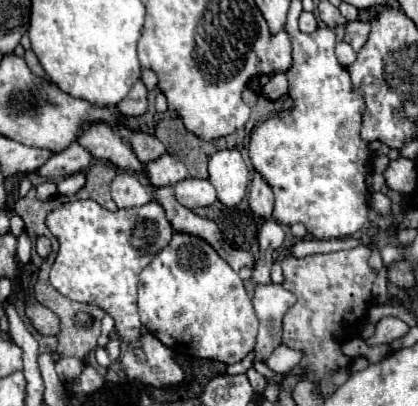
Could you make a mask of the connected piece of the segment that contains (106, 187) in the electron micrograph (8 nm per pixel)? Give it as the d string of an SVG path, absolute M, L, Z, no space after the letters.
M94 162L88 170L86 170L86 186L78 192L80 198L92 198L96 200L102 208L116 212L116 204L110 198L110 182L116 176L116 168L108 166L104 162Z

